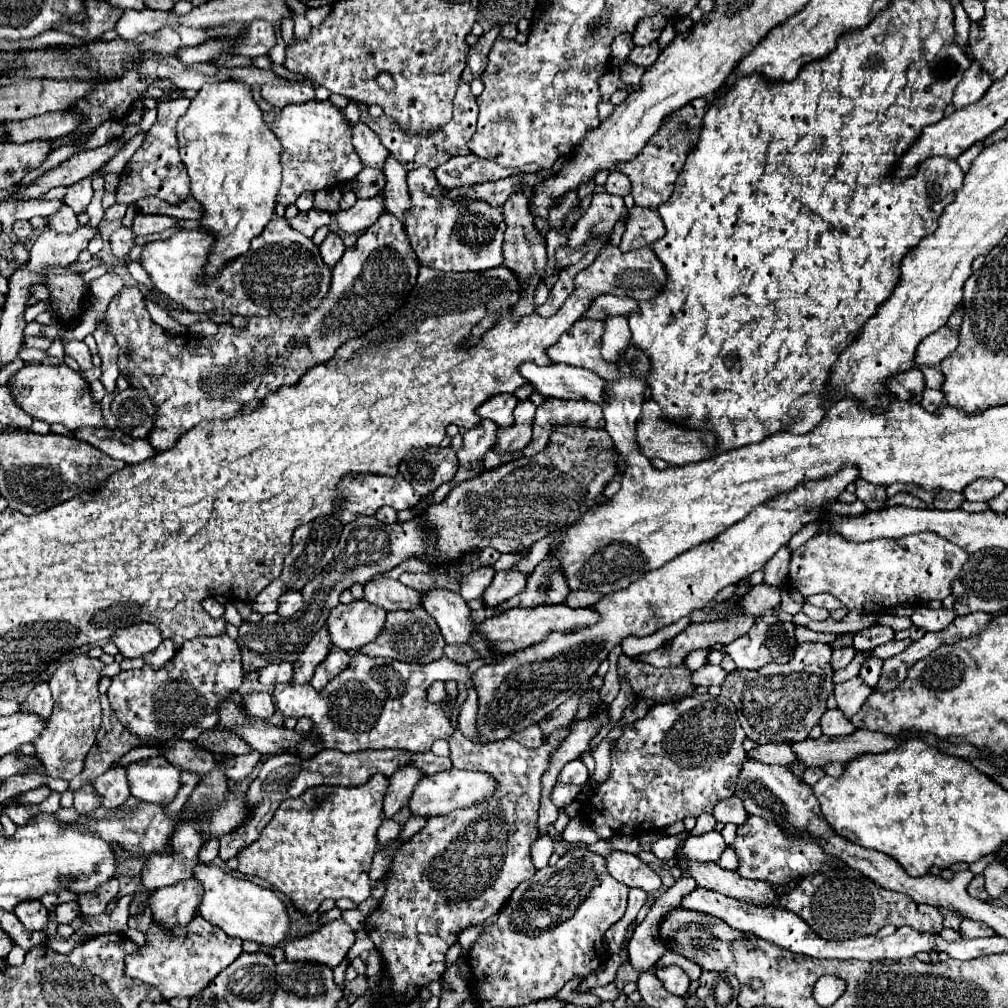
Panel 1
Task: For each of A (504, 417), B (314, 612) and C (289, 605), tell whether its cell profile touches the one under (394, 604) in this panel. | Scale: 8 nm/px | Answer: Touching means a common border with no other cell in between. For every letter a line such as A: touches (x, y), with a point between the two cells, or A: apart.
A: apart
B: touches (371, 578)
C: apart

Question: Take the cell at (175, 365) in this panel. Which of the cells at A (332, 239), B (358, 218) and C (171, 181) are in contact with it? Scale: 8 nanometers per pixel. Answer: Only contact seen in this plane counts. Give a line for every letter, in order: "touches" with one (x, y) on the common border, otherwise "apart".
A: touches (339, 258)
B: touches (373, 222)
C: apart

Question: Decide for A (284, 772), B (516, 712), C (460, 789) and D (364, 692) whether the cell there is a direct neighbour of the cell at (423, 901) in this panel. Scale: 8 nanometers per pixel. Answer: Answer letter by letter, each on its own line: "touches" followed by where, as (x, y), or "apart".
A: touches (451, 761)
B: touches (497, 740)
C: touches (480, 801)
D: touches (469, 738)

